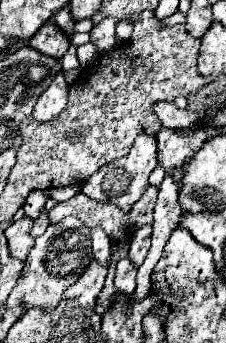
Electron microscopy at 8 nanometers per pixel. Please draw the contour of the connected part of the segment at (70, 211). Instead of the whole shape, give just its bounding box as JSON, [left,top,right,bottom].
[49,184,157,242]

